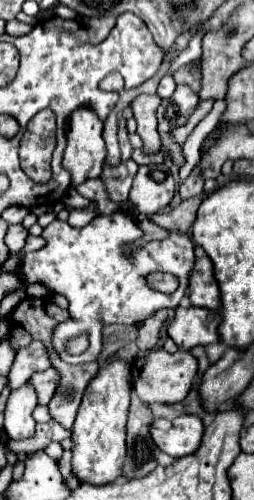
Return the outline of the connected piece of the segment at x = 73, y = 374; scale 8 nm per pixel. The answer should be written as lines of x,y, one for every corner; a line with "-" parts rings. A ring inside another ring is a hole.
51,347
51,367
59,369
59,385
57,391
49,403
49,415
53,421
57,421
63,429
71,431
73,429
73,421
77,415
77,409
81,405
81,397
83,391
87,387
87,383
91,381
91,377
97,373
99,365
97,363
87,363
87,365
69,365
63,363
57,353

